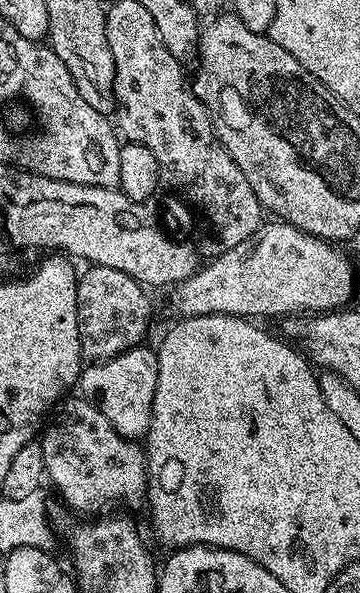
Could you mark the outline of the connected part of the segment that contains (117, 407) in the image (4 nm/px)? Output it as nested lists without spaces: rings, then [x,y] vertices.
[[[139,345],[129,348],[111,359],[91,362],[78,377],[76,384],[81,398],[89,399],[108,417],[112,429],[131,441],[141,440],[150,431],[152,401],[156,397],[158,352],[153,346]]]

